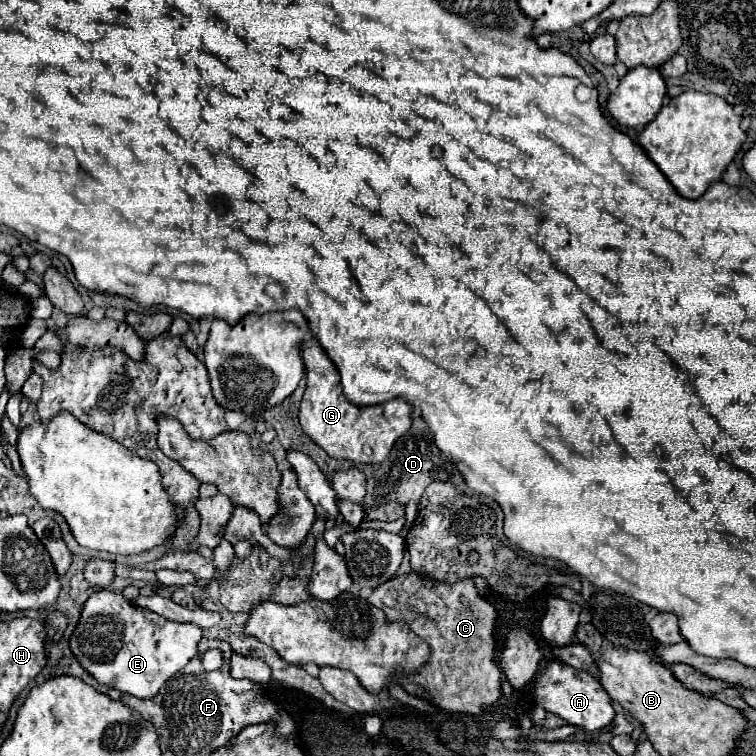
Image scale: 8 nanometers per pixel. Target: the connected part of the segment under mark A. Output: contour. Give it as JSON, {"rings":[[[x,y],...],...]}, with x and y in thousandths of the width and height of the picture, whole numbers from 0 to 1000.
{"rings":[[[739,873],[726,876],[708,894],[708,931],[721,942],[729,942],[758,960],[769,960],[771,966],[792,966],[803,960],[813,950],[813,939],[808,937],[808,923],[798,913],[795,902],[771,886],[761,886],[758,881],[742,877]]]}

